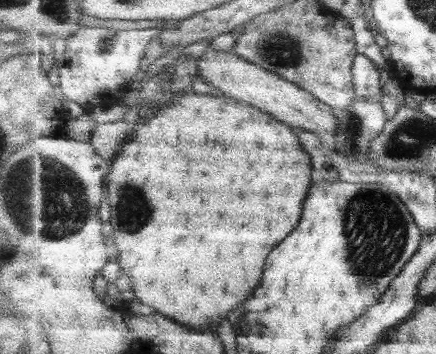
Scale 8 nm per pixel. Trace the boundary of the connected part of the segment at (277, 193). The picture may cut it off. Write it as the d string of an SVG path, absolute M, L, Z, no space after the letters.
M189 94L181 96L167 108L163 108L157 116L151 120L146 120L140 124L129 141L124 143L122 150L112 159L112 170L108 176L107 200L112 206L110 222L115 226L113 237L116 239L116 250L120 252L118 259L121 264L122 273L127 274L133 284L137 300L147 306L156 309L156 312L169 316L178 323L185 324L189 328L197 330L213 330L218 332L223 320L236 318L242 310L242 305L260 288L263 282L265 266L269 254L289 236L303 220L305 202L308 201L309 190L313 184L313 164L311 156L303 150L301 138L295 133L295 129L273 116L265 114L263 110L249 106L249 104L239 104L231 98L217 98L217 96L199 96L199 94Z

